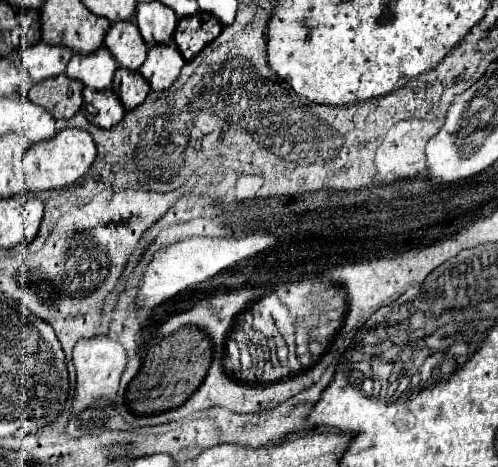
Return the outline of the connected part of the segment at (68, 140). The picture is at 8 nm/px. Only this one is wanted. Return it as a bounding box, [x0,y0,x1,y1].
[24,127,96,191]

